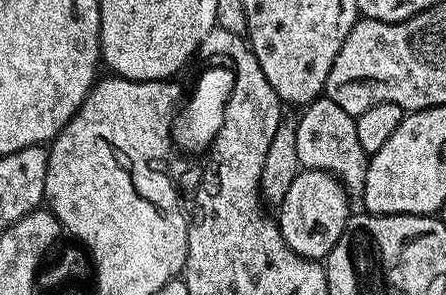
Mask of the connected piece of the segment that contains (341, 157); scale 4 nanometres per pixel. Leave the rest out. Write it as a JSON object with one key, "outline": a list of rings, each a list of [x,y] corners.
{"outline":[[[326,97],[314,99],[302,112],[303,117],[296,122],[297,157],[302,168],[321,170],[337,177],[346,194],[352,200],[363,196],[369,155],[358,142],[355,118]]]}

